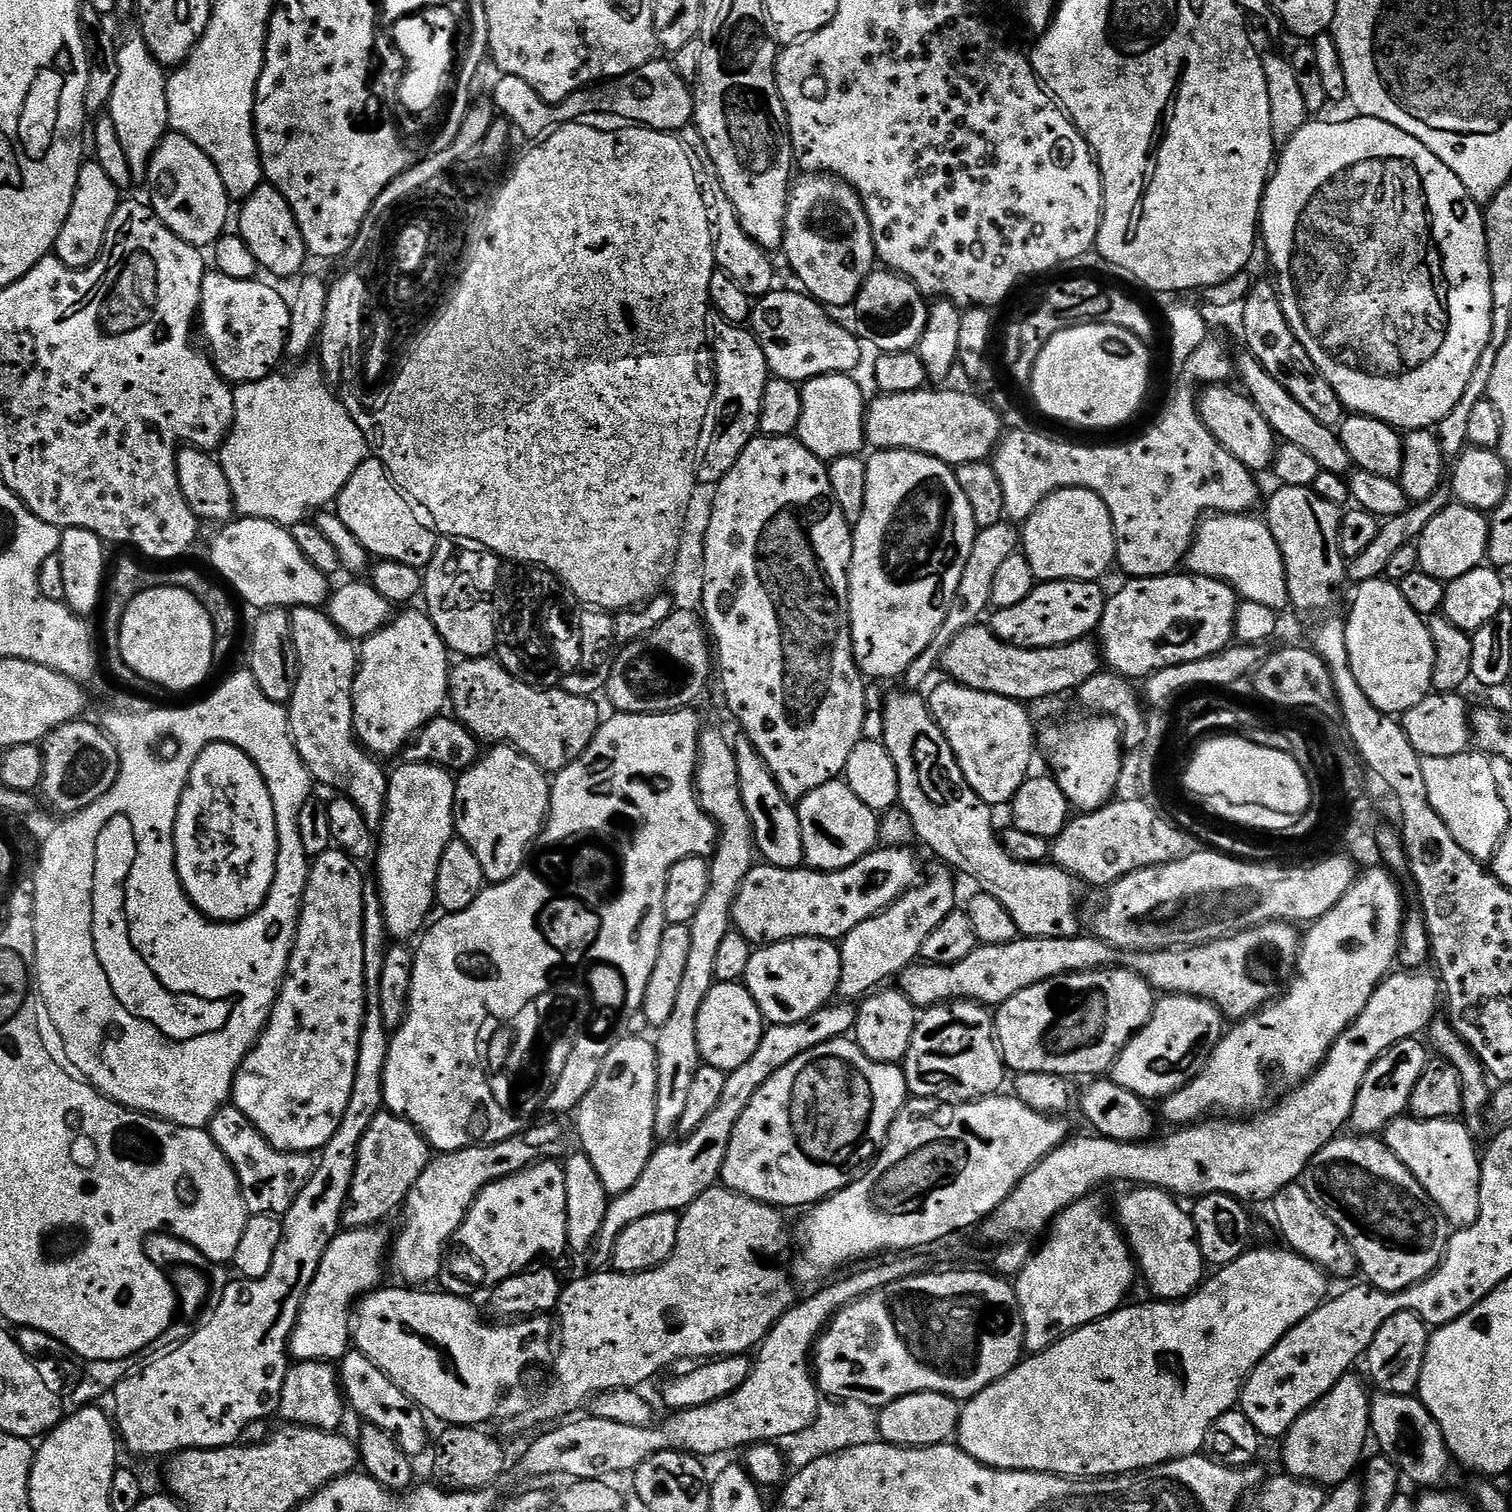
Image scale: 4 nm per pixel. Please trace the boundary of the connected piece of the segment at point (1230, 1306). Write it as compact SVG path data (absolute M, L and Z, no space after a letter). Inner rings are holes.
M1256 1248L1244 1253L1232 1264L1223 1265L1216 1277L1205 1279L1204 1283L1192 1295L1179 1302L1151 1302L1119 1308L1111 1316L1096 1320L1092 1324L1074 1330L1069 1336L1056 1344L1051 1344L1045 1352L1037 1352L1021 1359L1015 1368L1010 1369L1001 1380L986 1386L986 1390L971 1397L960 1409L960 1427L958 1444L970 1458L987 1468L1002 1468L1014 1472L1051 1472L1054 1476L1069 1478L1107 1478L1123 1476L1129 1472L1138 1472L1146 1468L1156 1468L1168 1460L1180 1460L1184 1456L1197 1455L1206 1442L1210 1426L1222 1414L1237 1407L1240 1394L1244 1390L1244 1381L1249 1374L1278 1346L1278 1342L1291 1328L1298 1326L1318 1305L1329 1299L1329 1277L1323 1268L1311 1264L1306 1258L1289 1250L1280 1248Z

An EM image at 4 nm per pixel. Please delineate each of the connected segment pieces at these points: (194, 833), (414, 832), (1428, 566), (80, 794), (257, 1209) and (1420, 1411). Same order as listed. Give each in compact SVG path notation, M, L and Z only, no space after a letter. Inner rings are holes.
M211 743L194 762L191 787L184 796L183 808L179 810L177 853L182 883L187 885L193 907L200 912L210 914L212 918L232 919L251 912L263 901L276 855L275 819L269 799L270 792L254 762L229 743Z
M401 763L399 767L391 769L388 777L388 805L374 857L374 887L380 894L389 937L408 942L425 927L428 911L436 904L438 862L442 862L442 850L454 839L456 782L449 769L433 764Z
M1449 504L1434 515L1415 543L1420 563L1419 571L1430 574L1430 578L1449 582L1479 568L1485 563L1488 555L1489 523L1489 517L1483 512L1465 504Z
M83 719L71 724L58 726L42 741L44 750L44 781L39 791L44 792L44 800L57 812L57 817L67 818L76 812L86 810L102 794L114 786L120 773L120 759L116 744L103 727L84 724Z
M231 1102L220 1108L218 1114L214 1114L206 1131L212 1135L218 1150L222 1150L222 1154L230 1162L240 1183L240 1196L253 1216L284 1217L290 1210L290 1206L294 1206L294 1198L298 1198L298 1194L302 1194L302 1186L306 1186L306 1182L310 1182L316 1169L316 1160L309 1153L274 1150L274 1146L270 1146L267 1138L256 1129L254 1122L250 1122L250 1118L246 1118L246 1114L242 1114L242 1110L238 1110L236 1105Z
M1377 1391L1371 1397L1370 1429L1371 1439L1381 1453L1387 1456L1400 1470L1405 1481L1413 1480L1421 1484L1421 1489L1436 1490L1448 1476L1448 1467L1453 1467L1451 1452L1446 1446L1444 1431L1440 1424L1426 1410L1424 1403L1415 1395L1399 1396L1389 1392Z

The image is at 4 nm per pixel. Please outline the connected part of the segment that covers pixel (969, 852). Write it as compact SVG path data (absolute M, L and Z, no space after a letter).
M912 690L892 692L884 704L884 736L882 742L894 758L894 766L898 770L898 786L900 787L899 807L910 816L916 831L916 840L924 843L934 855L949 864L949 869L957 868L964 876L969 876L979 891L990 894L1010 910L1010 918L1014 918L1017 933L1024 938L1070 938L1081 931L1080 916L1076 907L1080 904L1078 881L1064 868L1058 868L1051 862L1027 864L1015 860L1004 847L1003 839L996 834L996 824L992 821L993 805L984 801L966 782L962 774L962 766L958 766L958 758L946 742L946 734L938 726L928 709L927 699Z

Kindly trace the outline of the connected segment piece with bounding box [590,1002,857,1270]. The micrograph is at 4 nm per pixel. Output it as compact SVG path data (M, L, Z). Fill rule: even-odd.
M848 1002L836 1003L814 1010L814 1014L810 1014L810 1018L802 1018L802 1022L768 1024L765 1027L758 1042L758 1050L754 1050L754 1054L750 1054L749 1060L742 1062L742 1066L728 1073L726 1087L722 1090L722 1102L714 1108L714 1114L710 1114L710 1118L706 1118L706 1122L689 1133L687 1138L680 1138L684 1140L677 1144L661 1143L646 1162L646 1170L642 1170L642 1178L638 1178L636 1185L609 1199L606 1222L602 1230L598 1230L596 1243L590 1249L593 1269L604 1270L611 1265L614 1242L618 1242L618 1234L622 1234L626 1226L634 1226L634 1222L650 1218L650 1214L679 1213L689 1208L707 1188L713 1187L720 1180L734 1126L738 1126L742 1110L750 1106L750 1098L758 1094L760 1087L775 1072L794 1062L794 1058L806 1054L806 1050L814 1050L814 1046L847 1037L855 1029L857 1009Z

